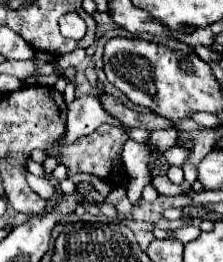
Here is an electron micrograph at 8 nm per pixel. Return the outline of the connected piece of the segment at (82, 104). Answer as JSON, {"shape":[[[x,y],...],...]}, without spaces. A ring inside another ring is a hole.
{"shape":[[[86,95],[86,97],[76,97],[72,105],[68,107],[68,119],[66,119],[66,133],[60,137],[60,141],[52,147],[46,147],[44,153],[48,157],[58,157],[62,147],[68,143],[74,143],[78,137],[84,137],[92,133],[96,127],[102,123],[108,123],[110,119],[106,117],[100,101],[96,95]]]}

